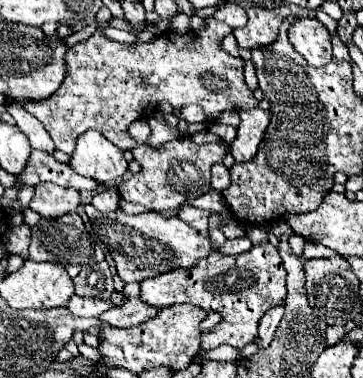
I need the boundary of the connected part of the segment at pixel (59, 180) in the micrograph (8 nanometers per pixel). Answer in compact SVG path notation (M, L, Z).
M33 150L29 156L29 162L21 174L17 174L17 180L25 186L35 186L39 182L53 182L57 186L67 186L75 190L91 190L101 192L107 186L77 174L69 164L57 162L51 154L45 154L43 150Z

